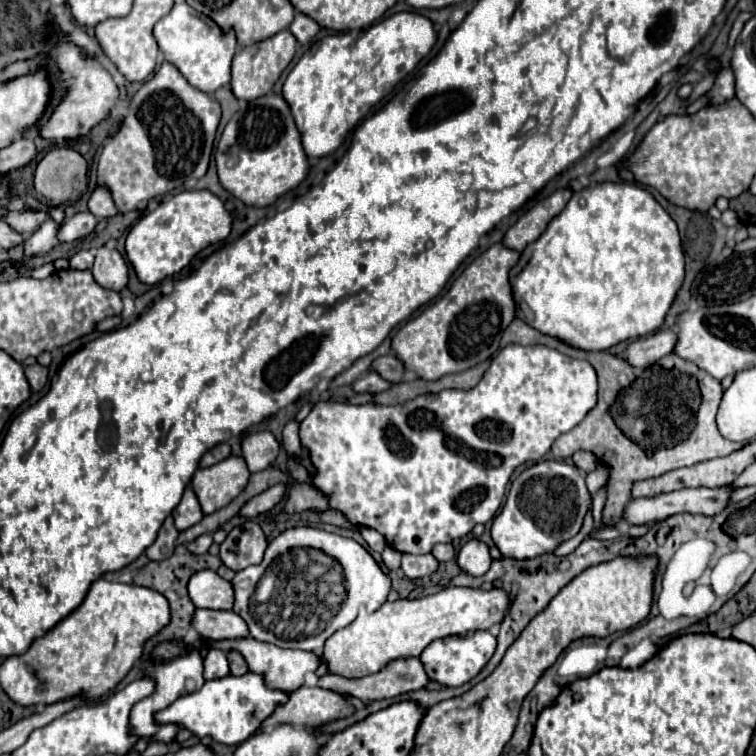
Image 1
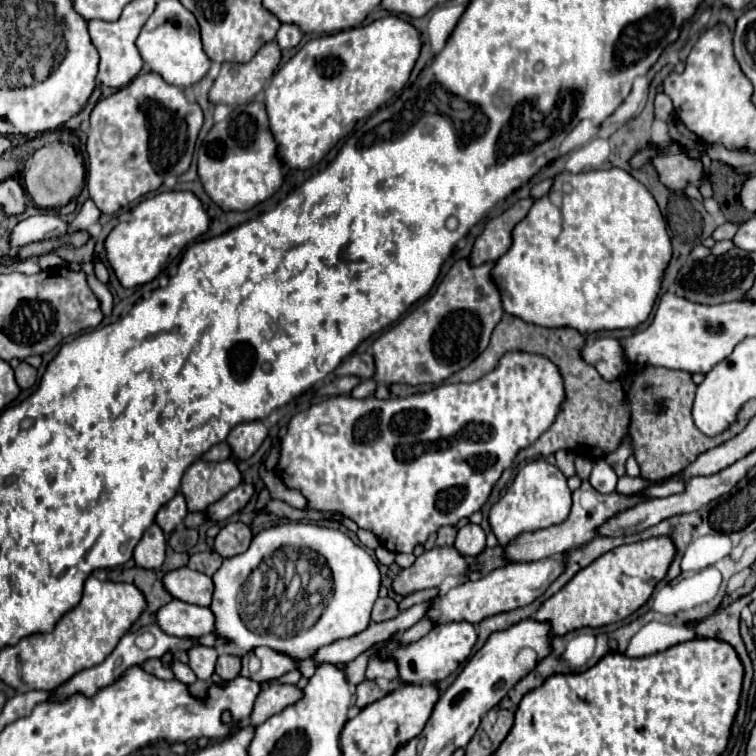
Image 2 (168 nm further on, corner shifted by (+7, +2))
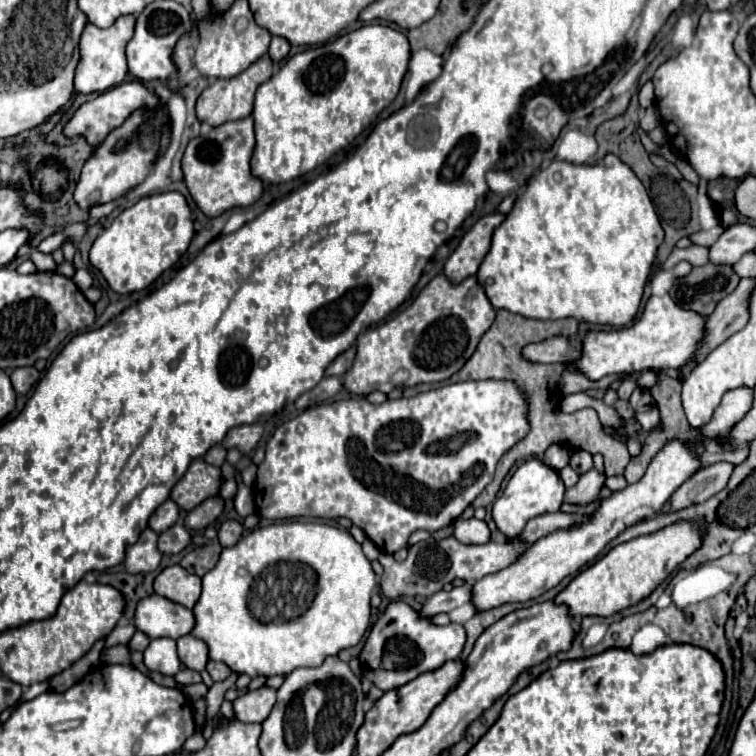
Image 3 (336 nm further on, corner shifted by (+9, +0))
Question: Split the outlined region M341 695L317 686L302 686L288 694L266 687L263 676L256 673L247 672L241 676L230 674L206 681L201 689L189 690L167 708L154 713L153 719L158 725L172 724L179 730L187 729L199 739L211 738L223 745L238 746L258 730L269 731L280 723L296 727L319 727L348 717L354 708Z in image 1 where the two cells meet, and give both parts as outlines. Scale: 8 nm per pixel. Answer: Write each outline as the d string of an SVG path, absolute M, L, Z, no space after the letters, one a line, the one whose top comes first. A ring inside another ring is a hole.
M247 672L245 675L225 675L206 681L201 689L191 689L178 697L167 708L153 714L158 725L172 724L191 731L199 739L211 738L223 745L240 745L260 730L260 725L271 715L275 706L287 700L288 693L266 687L263 676Z
M317 686L299 687L288 694L287 700L275 706L271 715L261 723L260 730L269 731L280 723L296 727L319 727L348 717L354 712L354 708L341 695Z

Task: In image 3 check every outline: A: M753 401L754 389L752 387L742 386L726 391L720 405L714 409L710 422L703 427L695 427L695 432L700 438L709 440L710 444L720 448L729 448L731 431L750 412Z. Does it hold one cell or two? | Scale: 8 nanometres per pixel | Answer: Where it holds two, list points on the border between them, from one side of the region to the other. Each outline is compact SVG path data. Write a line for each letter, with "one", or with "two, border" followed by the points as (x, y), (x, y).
A: one

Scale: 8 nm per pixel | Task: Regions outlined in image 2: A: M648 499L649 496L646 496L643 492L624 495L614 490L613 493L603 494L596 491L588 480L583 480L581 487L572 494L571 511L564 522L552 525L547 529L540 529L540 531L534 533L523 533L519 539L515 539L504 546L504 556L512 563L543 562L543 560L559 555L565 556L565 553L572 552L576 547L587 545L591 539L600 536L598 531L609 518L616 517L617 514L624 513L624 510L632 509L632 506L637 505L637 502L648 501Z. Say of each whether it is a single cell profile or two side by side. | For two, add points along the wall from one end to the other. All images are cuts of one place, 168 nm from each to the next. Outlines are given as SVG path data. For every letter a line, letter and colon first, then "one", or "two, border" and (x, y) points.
A: one

